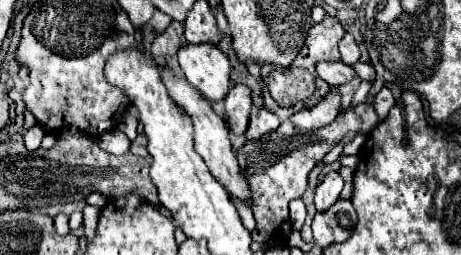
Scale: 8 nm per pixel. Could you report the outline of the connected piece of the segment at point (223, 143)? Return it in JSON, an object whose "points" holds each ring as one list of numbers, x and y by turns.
{"points":[[165,69,165,71,163,71,163,81,165,81,167,89,169,89,169,95,171,95,175,101,179,101,179,105,181,105,181,107,185,109,185,113,191,117,191,121,193,121,193,135,195,135,195,151,203,157,203,161,207,163,207,167,209,167,211,175,215,177,215,181,219,181,219,183,227,189,227,193,229,193,233,199,237,199,237,201,241,201,243,205,251,207,253,197,251,197,251,191,249,191,249,183,247,183,245,175,243,175,241,169,239,169,237,155,235,155,233,145,231,145,231,141,229,141,229,129,227,129,225,121,213,111,211,103,205,101,205,99,201,97,201,93,197,93,197,89,193,89,193,87,191,87,185,79,181,79,173,69]]}

